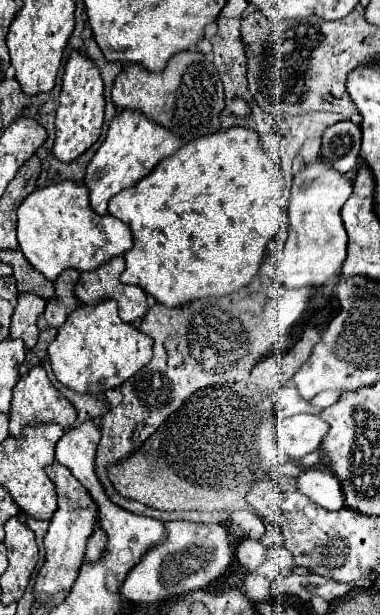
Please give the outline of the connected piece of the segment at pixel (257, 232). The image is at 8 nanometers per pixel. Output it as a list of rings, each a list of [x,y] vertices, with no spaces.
[[[231,127],[225,131],[217,131],[211,135],[205,135],[201,139],[189,141],[187,145],[183,145],[179,151],[175,151],[173,155],[165,157],[147,177],[143,177],[141,181],[137,181],[133,187],[127,187],[123,191],[119,191],[111,201],[109,201],[109,213],[117,219],[121,219],[123,223],[127,223],[131,227],[133,233],[133,247],[129,253],[125,253],[125,271],[121,273],[121,281],[129,283],[129,285],[137,285],[143,287],[145,293],[153,295],[159,303],[163,303],[165,307],[179,307],[187,301],[193,299],[201,299],[201,297],[223,297],[229,293],[239,291],[241,287],[249,285],[251,279],[257,275],[261,259],[263,259],[263,251],[267,241],[281,229],[287,225],[287,207],[289,207],[289,187],[285,183],[285,179],[281,179],[281,169],[279,165],[267,155],[267,151],[261,147],[259,137],[255,131],[247,129],[247,127]]]

